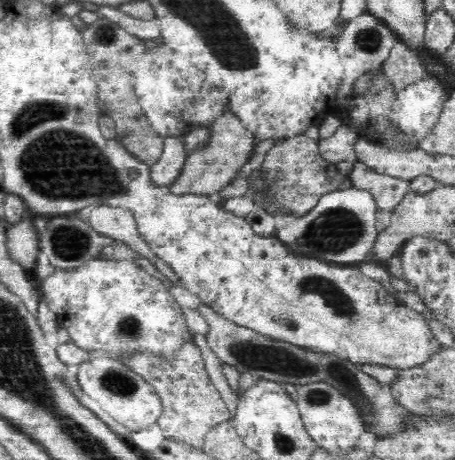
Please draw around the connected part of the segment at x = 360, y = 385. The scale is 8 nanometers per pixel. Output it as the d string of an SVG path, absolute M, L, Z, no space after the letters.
M200 303L197 308L208 324L206 334L207 344L223 365L235 367L240 374L252 374L256 380L271 380L275 383L295 386L305 386L312 383L326 383L349 395L350 401L361 412L361 419L369 432L376 438L390 436L402 432L406 428L409 413L398 402L387 385L381 385L375 378L365 374L361 366L339 359L334 355L319 355L294 344L273 340L268 336L259 335L249 328L239 327L238 324L216 314L212 308Z

